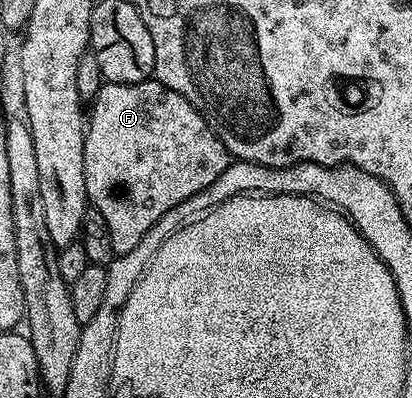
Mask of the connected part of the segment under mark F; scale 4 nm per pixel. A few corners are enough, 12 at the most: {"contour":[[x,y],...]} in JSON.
{"contour":[[155,80],[104,82],[86,192],[130,252],[228,149]]}

